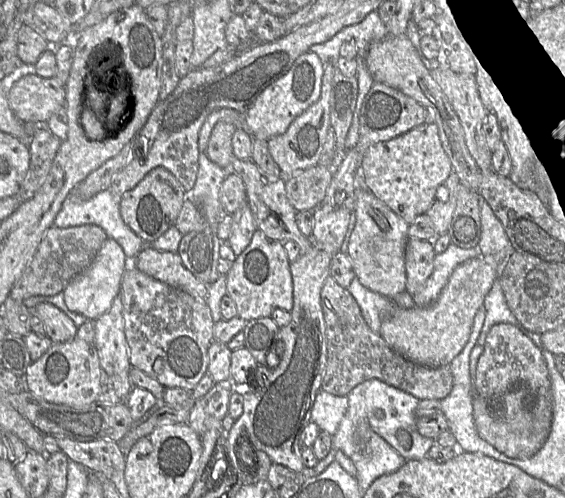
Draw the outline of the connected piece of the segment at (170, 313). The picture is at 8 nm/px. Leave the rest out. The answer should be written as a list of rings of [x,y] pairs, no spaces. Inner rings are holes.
[[[134,259],[129,260],[129,267],[122,277],[120,296],[130,364],[158,381],[165,388],[182,388],[192,391],[207,373],[208,349],[213,341],[213,329],[216,324],[212,319],[206,299],[196,298],[141,272],[135,267]],[[157,359],[163,363],[161,373],[153,370],[153,364]]]

